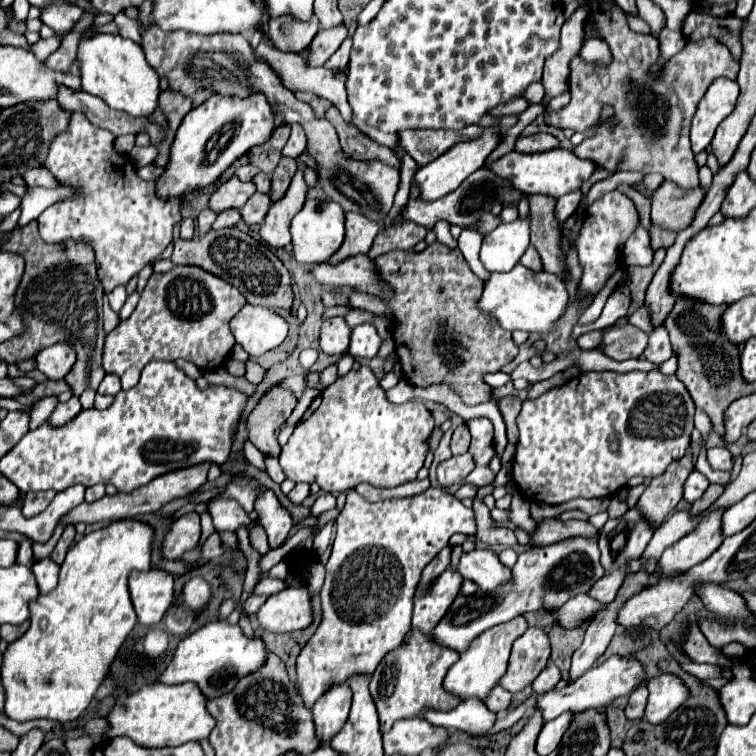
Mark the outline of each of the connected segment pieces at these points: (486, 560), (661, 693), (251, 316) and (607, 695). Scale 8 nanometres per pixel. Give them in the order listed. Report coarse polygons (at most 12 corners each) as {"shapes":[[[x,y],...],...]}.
{"shapes":[[[493,550],[463,552],[459,574],[483,592],[511,582]],[[675,674],[647,682],[645,720],[661,724],[689,696]],[[245,304],[231,320],[251,358],[277,348],[287,322]],[[611,656],[577,682],[539,696],[545,722],[633,692],[639,660]]]}

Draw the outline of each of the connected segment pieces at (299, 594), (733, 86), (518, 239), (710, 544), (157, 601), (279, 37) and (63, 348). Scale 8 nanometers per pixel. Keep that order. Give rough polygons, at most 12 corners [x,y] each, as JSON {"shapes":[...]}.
{"shapes":[[[305,586],[271,594],[257,610],[267,632],[311,624]],[[713,80],[691,122],[693,152],[737,104],[737,80]],[[529,222],[499,224],[483,238],[487,270],[509,272],[529,246]],[[721,510],[669,546],[657,562],[663,576],[685,572],[723,542]],[[131,572],[137,620],[157,624],[173,600],[173,576]],[[271,18],[267,38],[281,52],[303,52],[319,20]],[[53,344],[35,362],[47,378],[59,380],[75,364],[69,344]]]}

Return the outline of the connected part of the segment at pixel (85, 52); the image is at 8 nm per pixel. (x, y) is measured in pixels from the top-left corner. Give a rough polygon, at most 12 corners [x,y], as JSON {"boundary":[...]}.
{"boundary":[[83,34],[81,88],[147,118],[159,76],[139,44]]}

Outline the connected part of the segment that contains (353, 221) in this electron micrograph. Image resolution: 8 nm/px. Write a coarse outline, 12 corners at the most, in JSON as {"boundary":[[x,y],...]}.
{"boundary":[[347,212],[345,240],[331,256],[337,264],[367,254],[379,232],[377,222]]}

